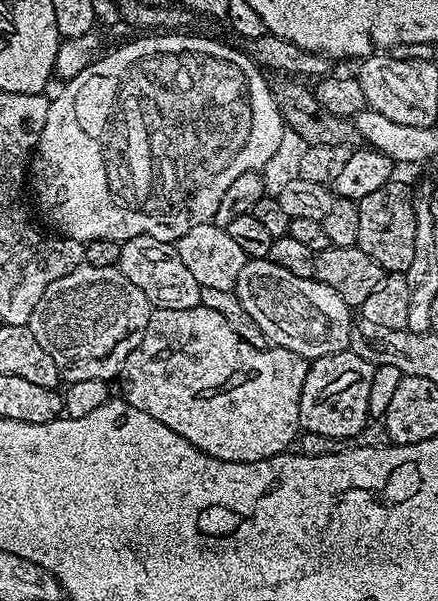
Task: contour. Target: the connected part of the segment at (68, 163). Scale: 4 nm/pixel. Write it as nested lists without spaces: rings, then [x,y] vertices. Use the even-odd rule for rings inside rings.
[[[154,32],[140,36],[135,42],[126,42],[114,51],[103,53],[80,76],[69,79],[58,95],[50,98],[48,120],[44,120],[44,132],[40,132],[38,148],[28,167],[28,186],[34,189],[34,202],[38,210],[55,226],[63,238],[71,238],[80,243],[96,240],[112,240],[124,243],[130,238],[143,234],[156,240],[177,243],[184,232],[192,232],[200,224],[210,222],[220,208],[228,184],[244,172],[261,172],[264,164],[272,160],[276,148],[280,148],[280,136],[284,123],[276,108],[276,100],[270,91],[267,75],[263,73],[241,49],[225,46],[214,38],[197,38],[194,32]]]

